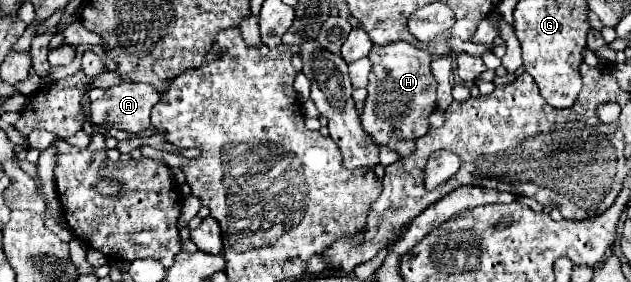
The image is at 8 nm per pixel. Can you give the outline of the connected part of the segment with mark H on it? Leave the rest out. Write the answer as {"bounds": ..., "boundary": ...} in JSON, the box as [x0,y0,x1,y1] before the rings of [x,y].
{"bounds":[361,41,437,155],"boundary":[[[395,41],[385,47],[373,45],[369,59],[373,69],[369,73],[369,95],[361,115],[361,125],[377,145],[385,143],[399,155],[409,155],[415,147],[415,139],[427,133],[427,117],[435,109],[437,81],[429,67],[431,55],[407,41]]]}

